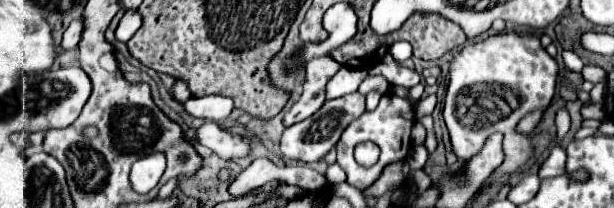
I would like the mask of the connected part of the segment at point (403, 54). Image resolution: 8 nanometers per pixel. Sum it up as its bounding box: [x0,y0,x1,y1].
[389,41,411,63]

